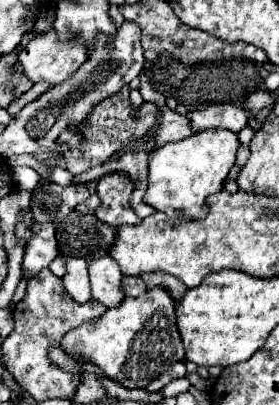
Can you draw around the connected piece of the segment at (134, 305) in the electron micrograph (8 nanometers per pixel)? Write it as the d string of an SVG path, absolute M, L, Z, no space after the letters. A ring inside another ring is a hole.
M153 287L135 299L125 297L119 309L107 309L101 319L69 331L61 347L65 353L83 355L99 365L111 379L127 389L145 389L149 381L185 357L175 321L175 301L165 287Z

